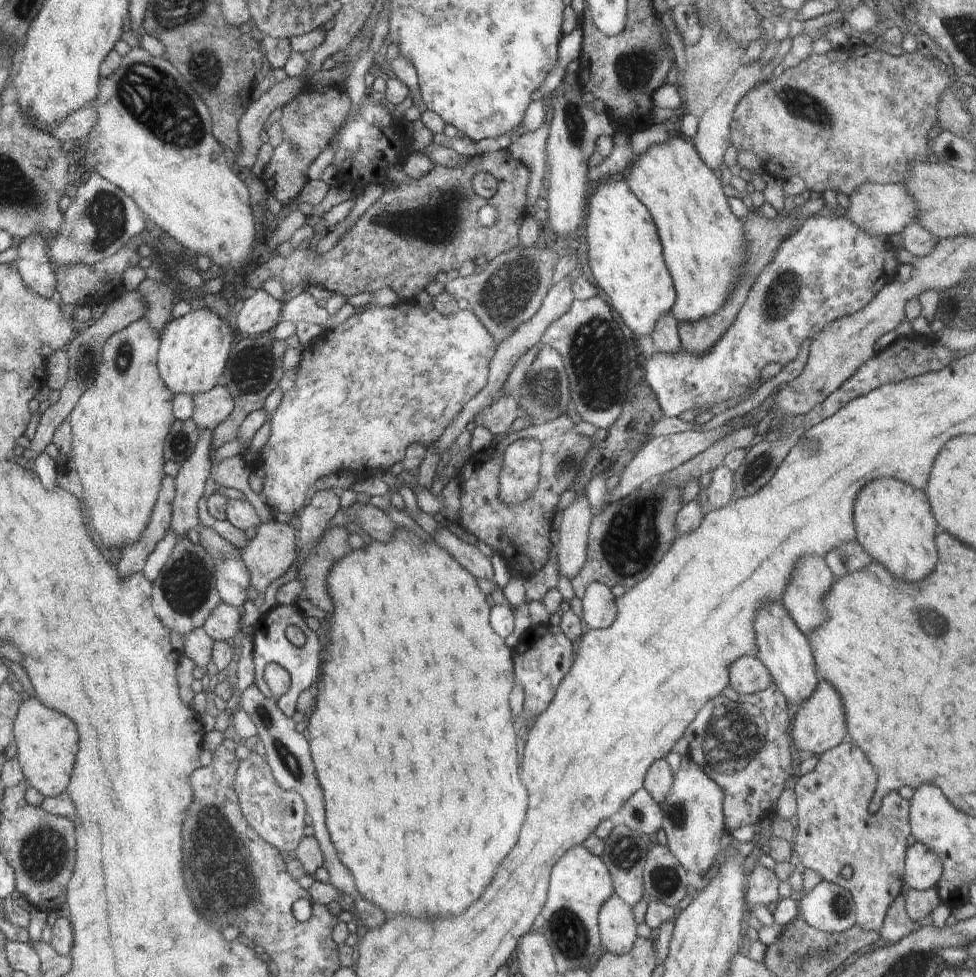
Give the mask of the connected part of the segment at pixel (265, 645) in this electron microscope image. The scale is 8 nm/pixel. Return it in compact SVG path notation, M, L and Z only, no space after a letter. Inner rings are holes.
M276 605L274 608L268 611L266 618L260 618L260 630L253 630L253 643L254 643L254 662L255 662L255 685L258 690L266 697L272 697L270 689L264 680L263 670L266 664L275 662L278 666L281 666L290 674L290 689L286 694L283 694L278 700L276 700L276 706L280 709L288 718L294 716L296 712L296 698L302 690L310 688L316 680L316 674L318 674L318 668L320 668L320 642L318 642L318 636L316 632L312 632L302 614L294 608L293 605ZM287 626L298 626L301 628L306 637L306 643L302 648L296 648L292 646L290 641L285 637L284 631Z

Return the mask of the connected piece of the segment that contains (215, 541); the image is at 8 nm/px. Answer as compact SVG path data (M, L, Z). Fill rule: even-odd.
M211 529L199 530L200 544L213 558L216 569L217 589L221 602L232 606L244 604L251 594L251 576L241 560L241 549Z

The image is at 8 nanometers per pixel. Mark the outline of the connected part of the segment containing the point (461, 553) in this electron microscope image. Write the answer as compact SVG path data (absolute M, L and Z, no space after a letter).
M447 525L434 535L434 540L449 551L466 570L476 578L490 580L494 576L490 557L485 556L475 545L462 541L452 533Z

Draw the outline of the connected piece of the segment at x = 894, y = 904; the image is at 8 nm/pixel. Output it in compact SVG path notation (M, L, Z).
M900 893L890 903L879 934L886 942L897 943L905 936L911 935L917 927L918 924L915 924L907 913L905 895Z

